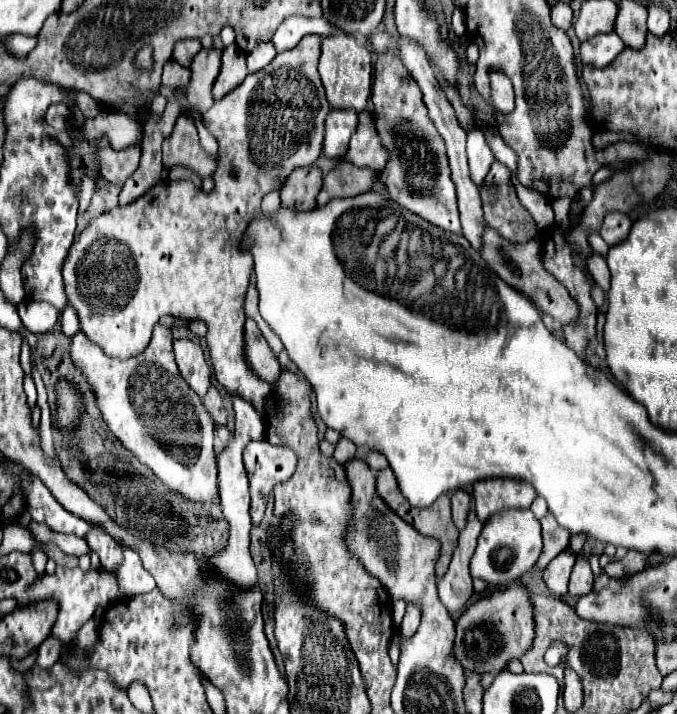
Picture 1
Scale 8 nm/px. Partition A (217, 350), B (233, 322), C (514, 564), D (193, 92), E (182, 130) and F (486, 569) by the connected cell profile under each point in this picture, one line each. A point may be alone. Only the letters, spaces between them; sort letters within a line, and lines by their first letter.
A B
C F
D
E

